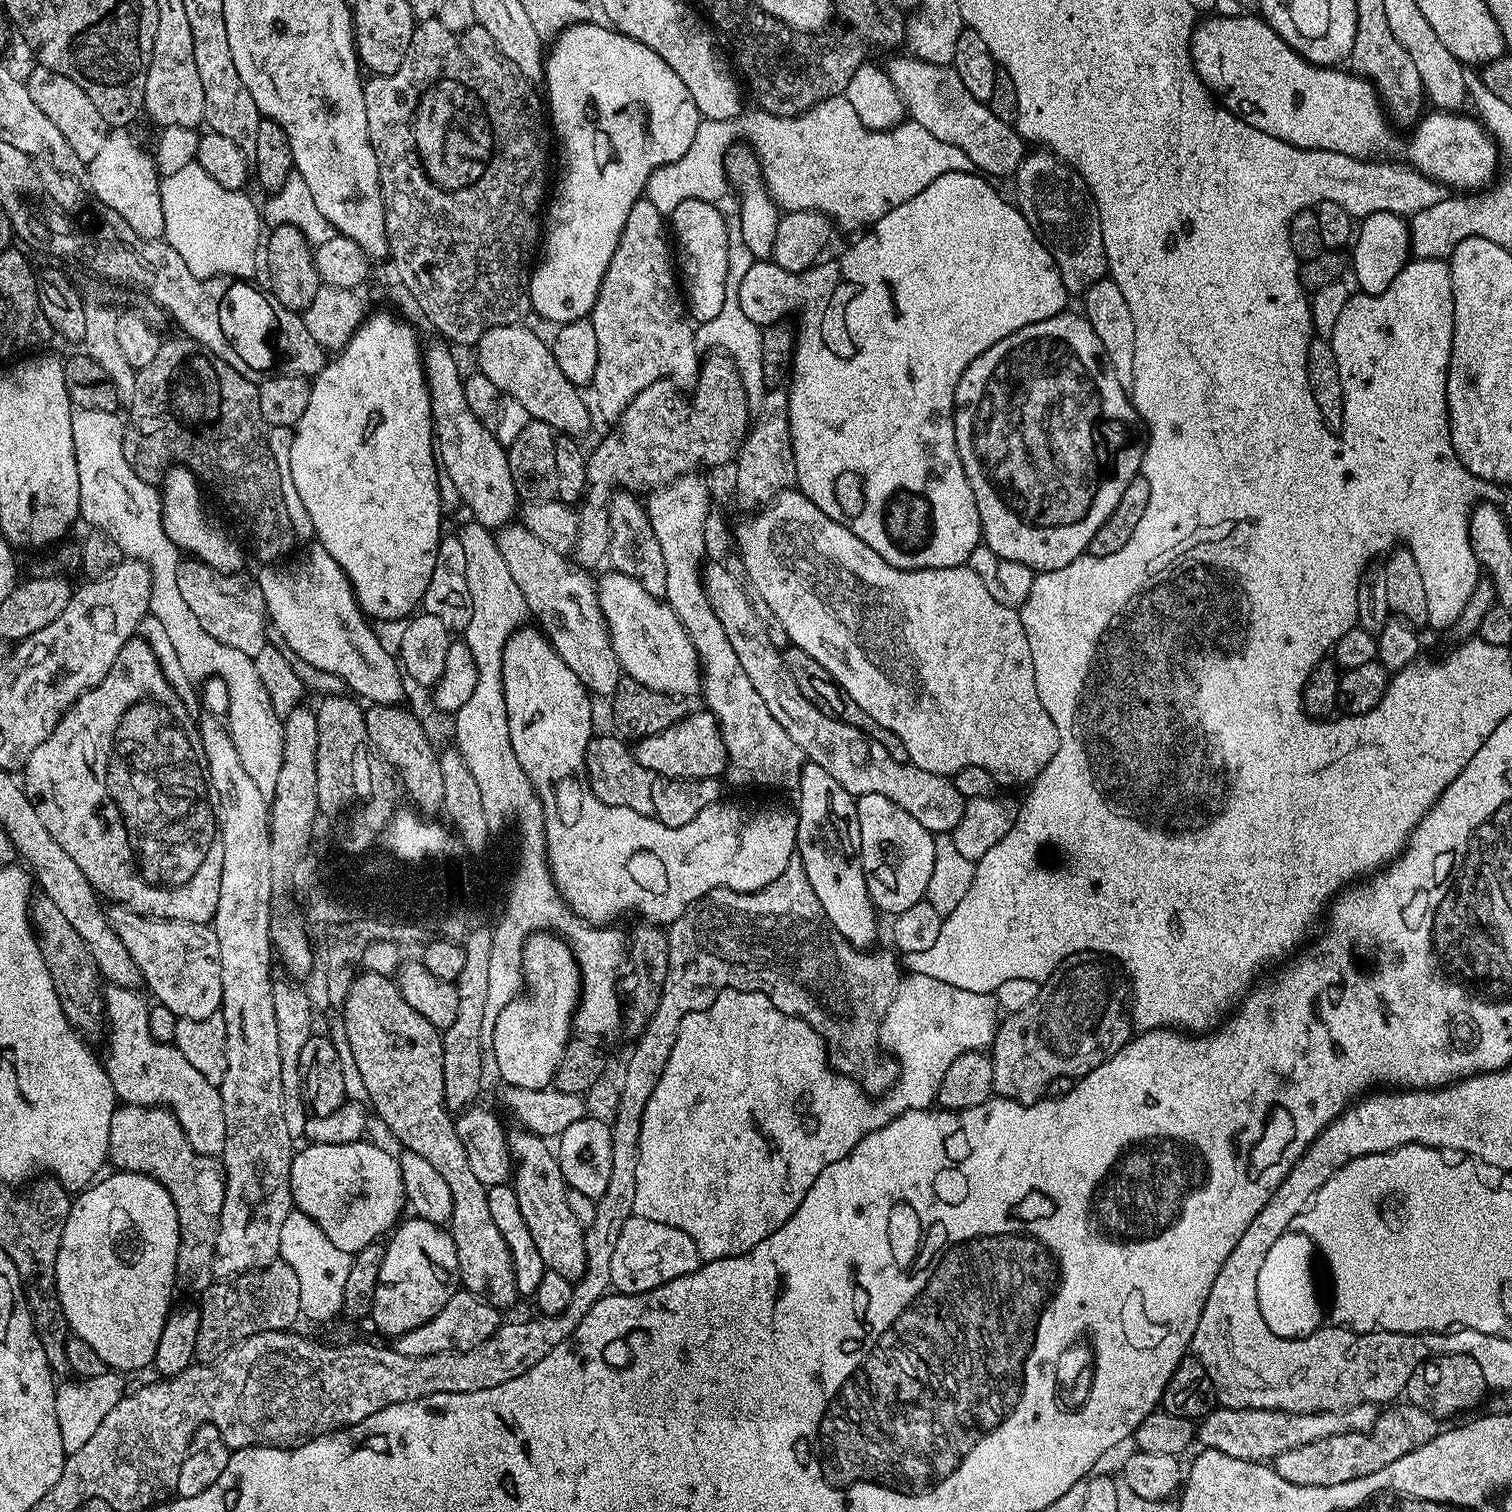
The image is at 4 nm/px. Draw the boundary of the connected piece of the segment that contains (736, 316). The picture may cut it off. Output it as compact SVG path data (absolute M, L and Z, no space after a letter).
M732 210L725 215L726 234L730 246L730 266L728 267L729 286L726 290L726 302L722 302L722 311L718 318L699 325L696 328L696 343L701 349L723 350L734 362L734 366L740 371L742 386L748 395L749 405L759 406L766 391L766 385L762 378L762 338L764 333L761 325L750 322L746 314L742 314L742 306L738 298L738 287L742 278L746 278L746 270L750 270L754 259L745 239L742 238L742 222L739 220L739 211Z

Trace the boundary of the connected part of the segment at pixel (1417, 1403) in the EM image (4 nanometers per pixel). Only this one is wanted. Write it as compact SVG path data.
M1467 1352L1462 1354L1446 1354L1431 1356L1423 1360L1410 1374L1410 1382L1406 1389L1407 1403L1437 1418L1456 1416L1459 1412L1468 1412L1476 1408L1484 1400L1484 1392L1489 1391L1486 1378L1482 1374L1482 1366L1474 1362Z

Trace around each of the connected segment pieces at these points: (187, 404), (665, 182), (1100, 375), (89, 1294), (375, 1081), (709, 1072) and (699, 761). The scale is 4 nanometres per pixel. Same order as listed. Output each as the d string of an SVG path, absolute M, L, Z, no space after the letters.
M179 338L180 340L168 340L165 339L163 343L161 343L160 349L158 350L158 354L154 354L154 358L149 364L146 366L142 366L136 372L136 381L134 382L134 398L130 405L130 411L132 411L132 424L130 423L124 429L124 453L126 454L126 462L130 462L130 466L134 470L134 473L137 474L138 478L142 478L142 480L148 484L159 485L161 481L164 479L165 472L168 471L170 465L175 462L177 465L186 467L194 473L201 485L207 486L208 484L212 488L216 488L216 496L221 500L222 503L225 504L226 507L229 508L230 511L233 512L234 515L237 516L238 519L241 520L242 523L248 527L248 544L247 547L250 549L252 547L252 552L254 555L260 559L259 563L261 565L271 564L273 562L280 562L285 559L297 547L298 541L296 538L296 531L294 530L294 526L290 522L290 514L286 514L286 506L284 505L284 499L282 498L282 482L280 481L280 474L282 471L281 465L276 461L275 458L270 454L270 446L268 445L268 428L265 425L264 419L262 418L262 410L258 410L258 384L257 381L248 380L242 374L238 374L238 370L234 370L234 366L226 366L226 362L222 362L222 358L218 358L215 356L213 352L209 352L208 349L201 346L196 340L189 340L187 338Z
M847 95L826 98L818 102L808 112L800 116L775 116L765 110L745 111L734 120L701 119L698 134L694 134L694 142L690 142L690 150L678 158L678 162L670 162L658 170L654 170L644 187L644 196L662 214L670 214L686 199L702 199L720 202L730 191L730 181L725 172L725 156L729 149L745 136L756 160L760 164L760 175L763 177L767 193L784 212L812 210L822 212L837 229L845 228L852 232L855 228L867 229L883 218L890 209L914 198L934 178L942 178L942 174L951 172L973 171L970 158L958 150L958 146L950 146L950 142L942 142L926 130L926 126L908 118L887 130L868 128L850 106Z
M1065 311L1058 316L1051 316L1042 322L1034 322L1022 326L1014 334L1002 338L1002 342L994 342L990 350L978 354L970 366L962 374L954 394L955 406L952 408L954 418L954 438L958 458L962 462L962 470L970 482L970 490L974 490L974 502L978 506L980 519L980 535L983 543L988 545L998 558L1010 558L1010 562L1022 562L1022 566L1031 568L1033 573L1062 570L1062 566L1070 566L1074 558L1085 555L1090 546L1090 538L1098 531L1098 526L1110 518L1114 506L1120 501L1116 492L1112 496L1100 496L1104 488L1100 488L1100 472L1112 472L1108 464L1108 456L1104 456L1104 448L1100 448L1100 416L1112 416L1112 428L1120 432L1120 424L1128 424L1128 416L1132 416L1132 428L1142 428L1140 415L1132 407L1129 393L1118 382L1118 374L1113 370L1110 358L1106 358L1106 350L1102 350L1102 341L1094 334L1094 326L1083 314Z
M119 1170L105 1175L88 1185L87 1188L75 1193L72 1205L68 1211L65 1229L62 1230L62 1242L58 1250L58 1262L56 1263L56 1285L58 1286L58 1298L62 1302L62 1310L66 1314L66 1322L71 1335L82 1338L102 1358L109 1369L117 1368L120 1372L136 1372L153 1363L158 1350L158 1338L162 1338L162 1326L166 1326L166 1318L173 1307L172 1288L177 1287L176 1259L178 1258L178 1246L180 1245L180 1219L178 1210L174 1206L174 1198L154 1178L150 1178L141 1172L121 1172Z
M361 971L352 981L348 996L342 1000L342 1013L346 1024L347 1037L351 1051L363 1083L369 1094L368 1104L371 1111L392 1131L392 1136L401 1145L401 1149L420 1155L442 1174L446 1186L450 1186L452 1199L452 1219L450 1231L454 1238L454 1250L458 1250L458 1270L461 1285L473 1292L498 1310L505 1310L518 1300L520 1291L514 1280L514 1262L510 1258L510 1246L506 1246L506 1238L494 1226L494 1218L490 1215L488 1188L474 1178L474 1170L470 1170L470 1158L466 1158L466 1146L462 1146L462 1138L458 1138L455 1119L450 1115L444 1102L444 1083L442 1082L442 1046L444 1037L441 1029L436 1028L418 1010L406 1003L406 998L396 988L395 979L382 973Z
M926 974L905 975L896 988L895 1001L888 1007L880 1023L880 1042L883 1051L899 1064L900 1076L891 1089L879 1097L878 1102L873 1102L855 1080L829 1071L828 1052L824 1049L824 1040L809 1030L806 1023L798 1018L792 1018L789 1014L782 1014L766 994L743 992L737 988L724 989L717 994L712 1005L706 1010L686 1014L681 1024L675 1025L676 1040L671 1041L670 1045L673 1049L669 1061L666 1062L665 1069L662 1070L661 1077L658 1078L657 1085L654 1086L653 1093L646 1102L645 1112L642 1114L641 1140L638 1142L637 1186L633 1206L635 1215L650 1218L650 1222L662 1222L666 1226L674 1226L690 1234L690 1238L694 1238L698 1246L701 1261L704 1262L741 1256L754 1250L754 1246L758 1246L762 1238L774 1234L774 1230L781 1228L794 1214L794 1210L802 1206L802 1198L806 1198L810 1186L814 1186L814 1178L818 1178L818 1174L822 1174L822 1170L826 1170L830 1162L838 1162L838 1158L850 1154L850 1150L854 1150L854 1146L862 1142L866 1132L894 1122L894 1118L906 1114L909 1110L932 1108L936 1104L938 1086L946 1074L946 1069L950 1067L950 1062L954 1062L954 1058L962 1054L979 1052L991 1045L998 1027L996 1012L998 1013L998 1005L993 993L958 990L958 986L938 982L935 978L926 978Z
M701 710L683 717L664 732L644 736L633 745L637 762L657 777L678 777L680 780L697 780L706 777L721 777L727 771L728 755L725 740L721 736L716 716Z

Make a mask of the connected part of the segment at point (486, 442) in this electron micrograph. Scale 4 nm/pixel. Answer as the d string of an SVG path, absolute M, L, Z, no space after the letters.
M439 343L432 344L429 348L427 345L422 352L424 378L428 382L428 393L430 394L434 444L438 449L438 464L446 477L447 483L449 480L456 487L461 502L468 504L469 510L472 511L471 519L483 528L499 530L507 525L518 512L518 497L514 490L514 478L510 478L508 454L505 445L497 440L495 431L479 420L474 414L474 410L470 410L470 405L466 402L464 376L462 371L460 372L459 366L456 365L456 356L451 352L453 349L447 343Z

